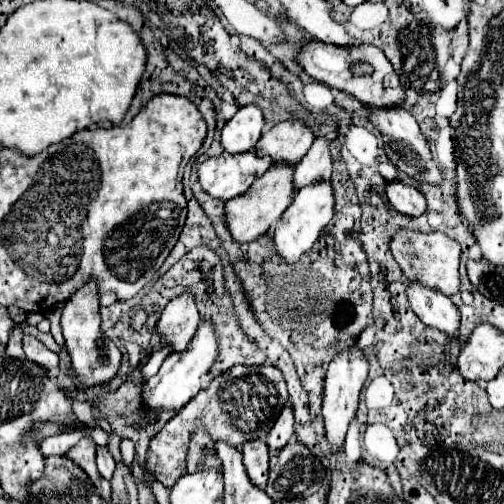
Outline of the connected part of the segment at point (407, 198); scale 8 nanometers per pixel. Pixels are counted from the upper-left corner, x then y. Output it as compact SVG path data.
M388 182L386 194L390 204L404 216L422 216L426 210L426 198L412 186L404 182Z

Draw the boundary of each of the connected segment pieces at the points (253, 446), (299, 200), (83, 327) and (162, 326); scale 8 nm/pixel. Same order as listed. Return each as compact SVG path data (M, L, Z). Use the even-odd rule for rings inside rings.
M260 438L250 440L242 448L244 466L252 484L262 486L268 482L268 444Z
M316 180L310 186L304 186L296 192L294 202L288 206L288 210L282 214L282 218L276 224L276 252L282 256L282 246L312 246L324 226L332 220L334 216L334 190L332 184L326 180Z
M94 280L86 282L80 290L72 294L70 300L66 300L62 308L62 318L60 318L62 334L66 338L66 350L72 358L72 366L86 386L98 384L102 380L110 380L116 376L118 366L120 366L120 350L114 346L110 338L106 338L100 330L100 296L98 296L98 286Z
M184 290L176 298L172 298L164 308L158 322L158 332L162 334L164 344L174 346L172 350L186 350L198 324L200 314L194 302L194 292Z

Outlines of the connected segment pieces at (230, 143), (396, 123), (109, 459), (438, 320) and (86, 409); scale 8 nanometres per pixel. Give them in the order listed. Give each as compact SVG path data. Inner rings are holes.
M242 106L232 120L222 128L222 146L228 154L248 152L260 140L264 128L264 114L258 106Z
M402 106L402 110L372 110L370 108L370 122L382 134L386 156L390 158L392 164L398 166L398 170L406 172L410 178L414 178L416 182L422 182L422 184L442 184L444 176L432 158L430 144L422 136L418 122L414 120L414 116L410 114L408 108L404 108L404 106Z
M98 446L98 472L102 474L102 478L112 480L114 466L116 466L116 462L112 454L108 452L108 448L106 446Z
M408 286L406 292L414 314L430 328L444 332L448 338L458 340L460 336L460 312L444 294L434 294L434 290L422 290L422 286Z
M72 399L72 409L78 421L83 423L86 427L95 428L97 426L92 414L90 402Z

